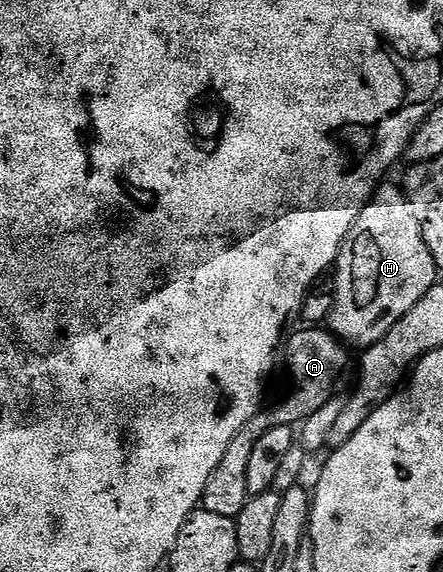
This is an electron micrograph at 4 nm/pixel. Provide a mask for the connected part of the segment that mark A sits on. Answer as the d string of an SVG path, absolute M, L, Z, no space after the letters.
M302 331L299 334L299 337L297 334L290 342L284 380L278 392L268 403L268 407L264 407L264 411L260 411L260 415L256 415L256 419L252 419L252 423L244 427L240 435L236 435L232 447L228 447L228 455L224 455L220 467L216 467L204 491L201 508L216 519L234 523L244 509L248 500L248 463L252 460L256 447L260 447L260 443L264 443L264 439L268 439L272 431L294 427L308 419L308 415L329 402L330 396L342 385L347 346L337 336L326 331Z

